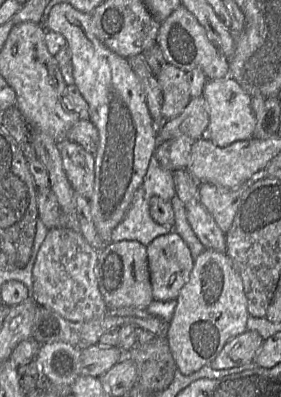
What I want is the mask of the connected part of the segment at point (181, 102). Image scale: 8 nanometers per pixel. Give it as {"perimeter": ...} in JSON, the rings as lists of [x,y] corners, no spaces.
{"perimeter":[[[167,62],[155,77],[163,93],[162,116],[168,121],[179,116],[192,99],[187,74]]]}

